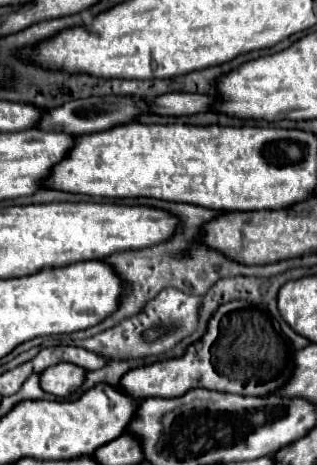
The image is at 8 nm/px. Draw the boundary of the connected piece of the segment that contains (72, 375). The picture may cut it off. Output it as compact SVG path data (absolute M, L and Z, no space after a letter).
M59 363L59 365L47 367L39 375L39 385L45 389L45 393L65 397L73 393L83 383L83 379L85 379L85 369L79 369L67 363Z

